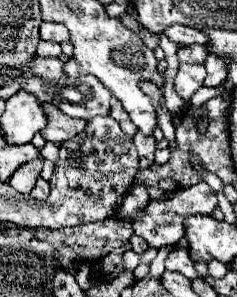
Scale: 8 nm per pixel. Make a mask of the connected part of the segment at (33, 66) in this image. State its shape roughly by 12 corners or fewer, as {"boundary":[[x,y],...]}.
{"boundary":[[36,57],[30,71],[56,83],[64,77],[58,57]]}

